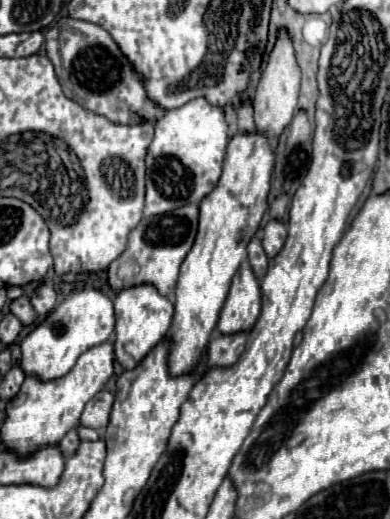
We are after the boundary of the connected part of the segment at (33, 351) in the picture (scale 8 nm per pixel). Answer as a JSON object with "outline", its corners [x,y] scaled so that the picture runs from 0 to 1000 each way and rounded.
{"outline":[[[187,557],[59,657],[54,657],[54,711],[64,723],[100,730],[146,730],[172,723],[208,680],[233,665],[269,661],[295,634],[295,595],[279,568],[254,557]]]}

